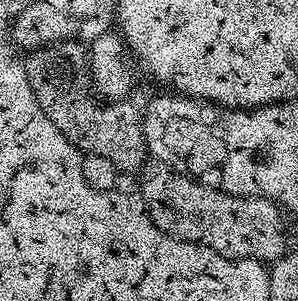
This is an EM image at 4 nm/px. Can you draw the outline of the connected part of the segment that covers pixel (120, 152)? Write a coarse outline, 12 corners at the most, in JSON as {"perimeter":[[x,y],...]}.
{"perimeter":[[82,40],[44,44],[23,69],[71,147],[120,173],[148,159],[131,102],[79,92]]}

